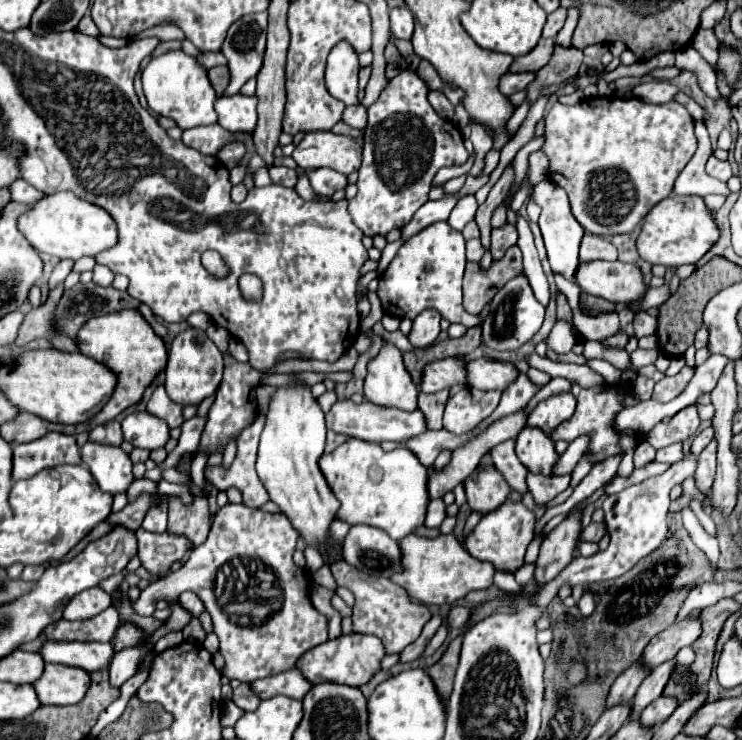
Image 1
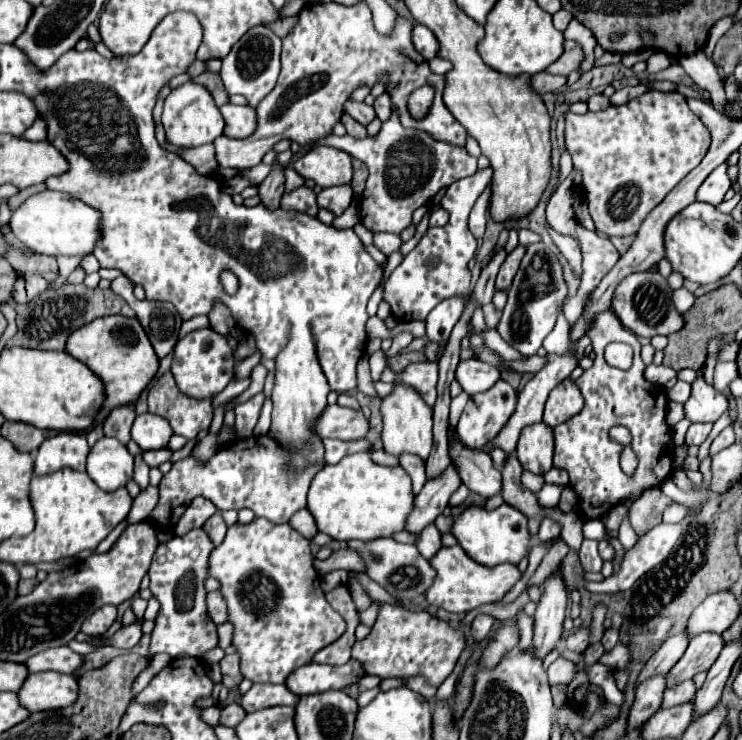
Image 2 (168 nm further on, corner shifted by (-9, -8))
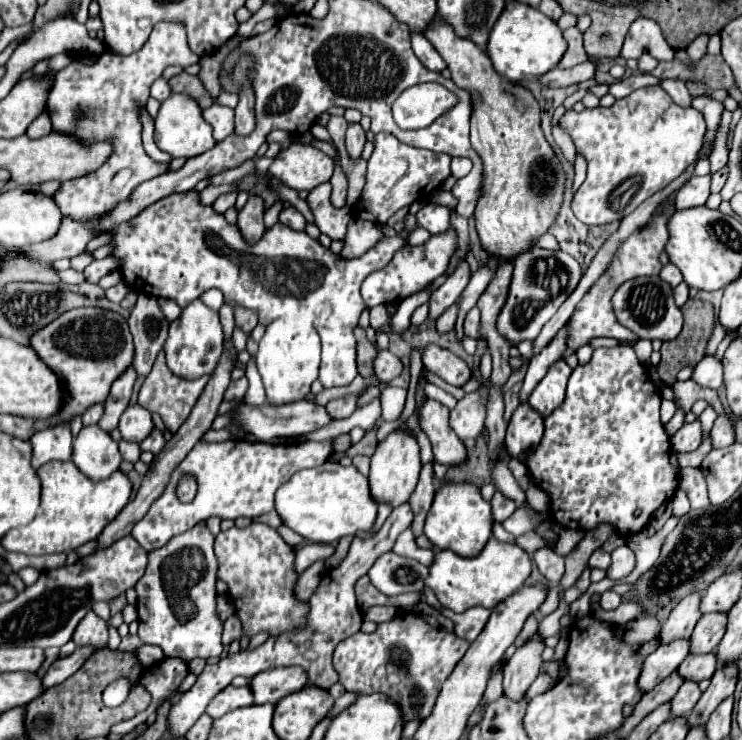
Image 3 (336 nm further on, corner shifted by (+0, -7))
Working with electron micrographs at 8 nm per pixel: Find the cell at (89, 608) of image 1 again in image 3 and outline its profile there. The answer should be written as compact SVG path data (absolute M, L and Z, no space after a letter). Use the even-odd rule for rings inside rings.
M90 610L90 614L86 614L86 618L82 618L82 622L76 626L72 640L76 646L102 648L108 642L108 626L96 612Z

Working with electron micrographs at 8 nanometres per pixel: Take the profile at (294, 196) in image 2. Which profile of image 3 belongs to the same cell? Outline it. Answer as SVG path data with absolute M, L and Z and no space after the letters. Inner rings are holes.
M284 208L280 212L280 222L290 226L292 230L298 230L298 232L302 232L306 228L306 220L304 220L304 216L296 208Z

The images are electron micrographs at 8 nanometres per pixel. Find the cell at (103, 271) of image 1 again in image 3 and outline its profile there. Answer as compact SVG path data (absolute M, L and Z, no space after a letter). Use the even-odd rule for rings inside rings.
M140 294L128 324L134 336L134 368L140 376L148 376L158 352L166 342L170 322L164 320L156 298Z

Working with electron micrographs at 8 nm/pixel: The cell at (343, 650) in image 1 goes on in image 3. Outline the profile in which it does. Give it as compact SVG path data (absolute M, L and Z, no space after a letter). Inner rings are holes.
M290 666L290 668L274 668L266 672L258 672L250 680L250 690L254 690L254 704L276 704L290 692L296 692L304 688L308 682L308 676L302 668Z

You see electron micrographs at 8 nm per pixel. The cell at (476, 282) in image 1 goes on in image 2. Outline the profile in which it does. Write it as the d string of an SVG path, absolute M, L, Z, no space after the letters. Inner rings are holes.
M489 303L487 307L483 307L483 313L485 313L485 323L487 323L487 327L497 327L501 311L499 311L499 309L495 309L495 305L493 305L493 303Z

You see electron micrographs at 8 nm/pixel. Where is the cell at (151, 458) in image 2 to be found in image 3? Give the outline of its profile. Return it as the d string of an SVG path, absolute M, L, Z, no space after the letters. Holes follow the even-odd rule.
M154 428L150 434L148 434L148 438L140 444L140 448L142 450L150 450L152 454L158 454L160 450L162 450L162 446L164 446L164 436L162 436L162 432L158 430L158 428Z

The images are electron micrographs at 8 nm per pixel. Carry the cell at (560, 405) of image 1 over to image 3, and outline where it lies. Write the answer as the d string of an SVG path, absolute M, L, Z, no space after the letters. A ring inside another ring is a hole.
M558 360L550 366L546 376L538 382L538 386L532 390L528 404L538 410L542 416L550 416L554 408L560 406L566 394L566 382L572 374L572 368L566 364L566 360Z

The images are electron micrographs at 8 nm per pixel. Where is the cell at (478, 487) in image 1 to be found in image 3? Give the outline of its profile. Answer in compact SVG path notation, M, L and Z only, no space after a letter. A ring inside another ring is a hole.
M424 398L418 408L418 422L422 432L428 436L434 460L444 466L456 466L466 462L466 448L448 424L448 408L432 398Z

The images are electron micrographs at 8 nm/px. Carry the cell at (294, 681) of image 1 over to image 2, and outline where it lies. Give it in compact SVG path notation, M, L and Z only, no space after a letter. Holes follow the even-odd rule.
M269 683L253 685L249 693L241 697L241 705L245 707L247 713L275 705L293 705L297 701L299 695L295 695L287 685L269 685Z

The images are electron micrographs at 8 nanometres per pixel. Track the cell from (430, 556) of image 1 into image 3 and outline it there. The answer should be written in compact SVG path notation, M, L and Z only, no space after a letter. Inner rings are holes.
M492 538L482 548L482 554L474 558L458 558L458 554L454 554L452 550L440 550L436 554L434 564L430 566L426 586L434 590L442 606L460 614L472 606L494 608L508 596L512 596L516 590L520 590L530 572L532 572L532 560L518 544L500 542Z

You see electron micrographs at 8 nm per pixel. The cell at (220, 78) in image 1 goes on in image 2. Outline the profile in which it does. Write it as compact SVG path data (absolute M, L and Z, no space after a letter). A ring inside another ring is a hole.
M201 73L201 75L199 75L197 79L193 79L193 81L195 81L195 83L203 83L203 85L207 87L207 91L213 95L217 107L229 103L229 95L227 95L227 91L225 91L225 87L223 87L221 75L217 75L217 73Z

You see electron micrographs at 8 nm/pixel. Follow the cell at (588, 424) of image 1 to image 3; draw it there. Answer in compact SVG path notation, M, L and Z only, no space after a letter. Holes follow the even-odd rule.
M622 344L618 348L598 348L594 350L592 358L588 364L584 366L576 366L570 380L568 380L568 390L566 390L566 398L564 402L546 418L546 428L544 428L544 436L542 442L536 446L536 450L524 460L528 472L532 474L532 480L536 486L540 486L548 496L550 496L550 514L554 518L556 524L564 526L564 528L572 528L572 530L594 530L600 524L610 524L620 536L628 538L634 536L638 532L642 532L650 518L654 516L654 512L668 500L672 500L674 490L678 490L678 470L670 464L670 438L660 422L660 390L656 388L656 384L650 382L648 372L644 370L644 366L638 362L636 352L632 350L630 344Z

